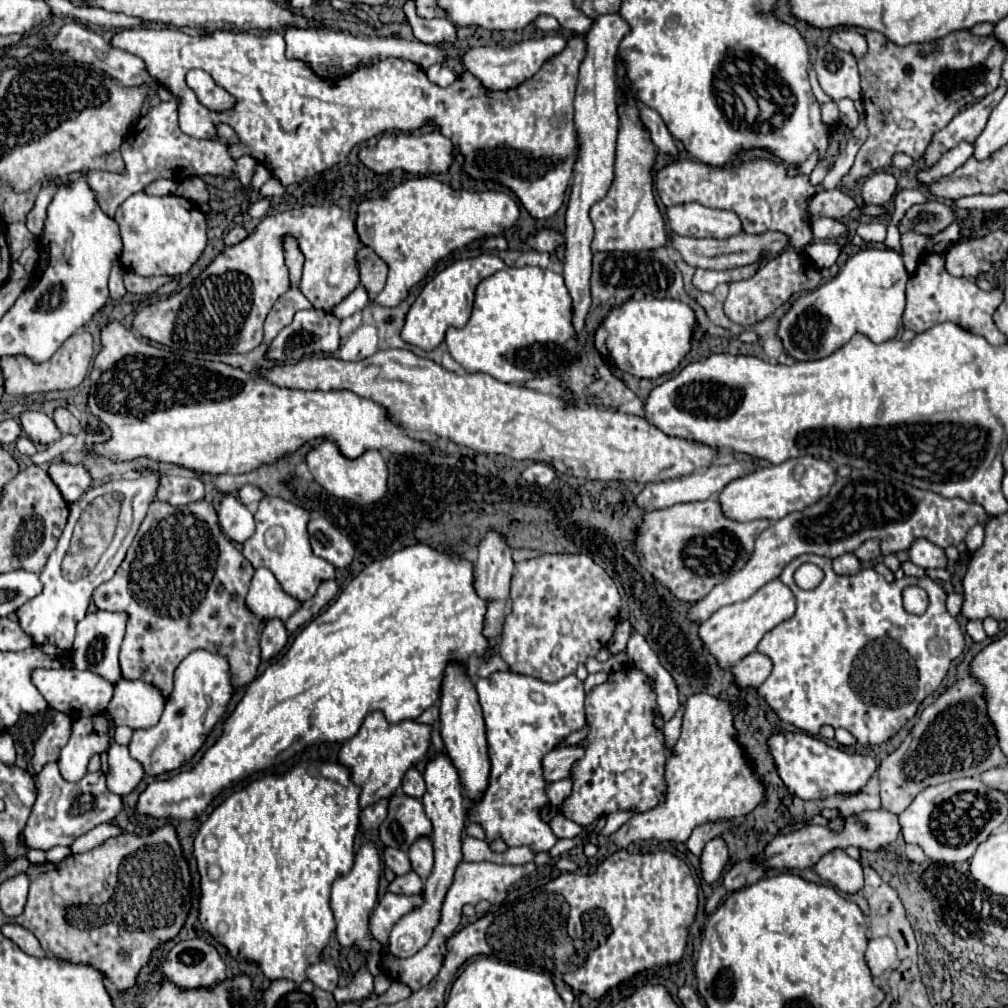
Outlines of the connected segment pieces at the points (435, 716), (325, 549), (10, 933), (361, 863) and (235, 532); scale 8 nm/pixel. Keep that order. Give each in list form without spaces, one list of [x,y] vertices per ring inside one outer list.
[[[431,705],[429,709],[425,709],[417,719],[417,723],[427,723],[427,725],[435,725],[439,721],[439,707]]]
[[[323,517],[311,519],[307,525],[307,531],[311,537],[313,553],[317,557],[329,561],[331,565],[335,565],[339,569],[347,567],[353,561],[353,545],[327,519],[323,519]]]
[[[7,923],[5,927],[1,927],[1,933],[3,933],[5,937],[13,939],[13,943],[17,943],[17,945],[21,947],[21,951],[25,951],[27,955],[33,955],[33,957],[39,957],[39,959],[45,957],[45,951],[41,949],[37,937],[35,937],[29,929],[25,929],[25,927],[21,927],[21,925],[11,925],[11,923]]]
[[[365,843],[355,855],[353,869],[347,875],[339,877],[331,889],[331,911],[333,911],[335,923],[337,923],[337,941],[343,947],[357,947],[365,957],[379,951],[379,947],[381,947],[381,943],[375,941],[369,931],[369,917],[377,903],[379,875],[381,875],[379,853],[373,843]]]
[[[225,495],[221,501],[219,525],[223,533],[237,543],[245,543],[255,531],[255,521],[251,511],[233,495]]]

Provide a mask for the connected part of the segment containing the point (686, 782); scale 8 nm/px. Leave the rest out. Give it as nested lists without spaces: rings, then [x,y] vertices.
[[[699,693],[687,699],[681,737],[665,765],[667,791],[657,807],[637,813],[611,835],[611,841],[619,849],[625,849],[633,841],[647,839],[685,843],[697,825],[707,821],[725,823],[731,819],[741,819],[761,803],[763,787],[737,743],[733,715],[735,705],[717,697]]]

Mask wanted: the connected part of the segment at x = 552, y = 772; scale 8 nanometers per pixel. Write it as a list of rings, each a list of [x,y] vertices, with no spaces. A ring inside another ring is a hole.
[[[567,745],[561,749],[553,749],[545,759],[543,759],[543,769],[545,769],[545,779],[549,783],[561,781],[571,775],[573,765],[585,755],[585,749],[581,745]]]

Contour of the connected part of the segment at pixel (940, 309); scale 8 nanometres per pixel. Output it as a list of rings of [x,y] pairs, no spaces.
[[[931,253],[919,261],[917,273],[907,283],[907,305],[903,313],[903,327],[913,329],[915,333],[923,333],[937,323],[951,321],[969,333],[985,337],[991,345],[1003,345],[1007,343],[1007,339],[1001,331],[997,331],[993,323],[993,313],[1001,305],[1001,301],[1003,293],[999,289],[987,293],[979,289],[971,279],[949,275],[943,265],[943,255]]]

